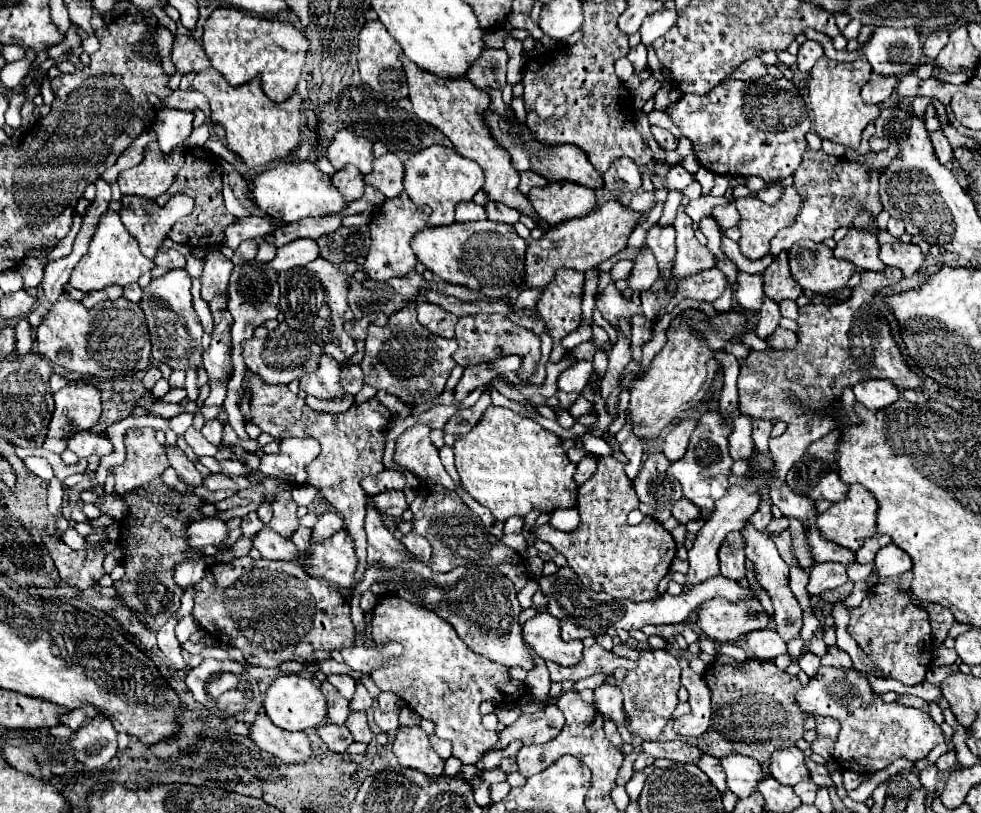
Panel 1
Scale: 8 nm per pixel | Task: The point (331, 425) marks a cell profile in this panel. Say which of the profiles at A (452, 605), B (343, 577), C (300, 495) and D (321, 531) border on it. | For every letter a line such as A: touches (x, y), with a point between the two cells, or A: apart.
A: touches (366, 547)
B: touches (355, 555)
C: touches (315, 487)
D: touches (341, 517)

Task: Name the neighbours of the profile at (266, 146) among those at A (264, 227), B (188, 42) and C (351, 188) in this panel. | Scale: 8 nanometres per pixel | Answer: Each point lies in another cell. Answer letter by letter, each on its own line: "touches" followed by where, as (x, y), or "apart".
A: apart
B: touches (202, 70)
C: apart

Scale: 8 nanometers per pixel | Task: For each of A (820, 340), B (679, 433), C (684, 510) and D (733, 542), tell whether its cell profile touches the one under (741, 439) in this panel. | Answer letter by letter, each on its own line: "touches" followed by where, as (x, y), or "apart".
A: touches (747, 415)
B: apart
C: apart
D: apart

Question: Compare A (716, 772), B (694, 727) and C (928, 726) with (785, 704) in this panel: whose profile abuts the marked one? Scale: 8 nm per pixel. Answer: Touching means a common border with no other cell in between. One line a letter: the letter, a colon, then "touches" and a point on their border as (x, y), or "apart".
A: touches (711, 755)
B: touches (711, 707)
C: touches (799, 705)

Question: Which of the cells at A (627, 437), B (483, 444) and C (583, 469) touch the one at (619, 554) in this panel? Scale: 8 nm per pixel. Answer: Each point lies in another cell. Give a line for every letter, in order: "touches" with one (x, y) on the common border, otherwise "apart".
A: touches (625, 472)
B: touches (576, 496)
C: touches (591, 476)

